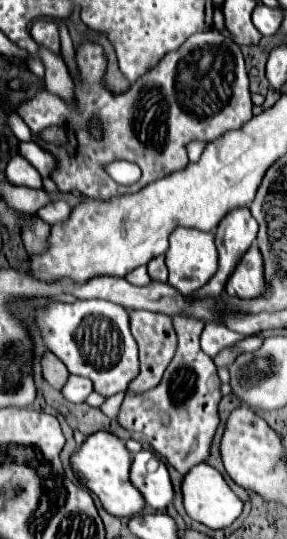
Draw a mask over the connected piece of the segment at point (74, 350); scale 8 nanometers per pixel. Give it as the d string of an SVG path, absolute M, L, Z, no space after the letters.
M77 299L75 303L49 303L47 309L37 311L37 321L49 351L67 365L71 375L91 379L103 397L125 391L129 381L137 377L137 341L129 329L127 309L109 301Z

